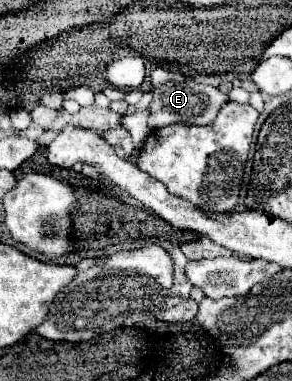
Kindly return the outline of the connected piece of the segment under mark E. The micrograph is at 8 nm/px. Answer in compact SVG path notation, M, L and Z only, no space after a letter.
M155 66L155 70L151 72L151 84L153 84L153 104L151 104L151 116L149 116L147 126L153 130L169 126L173 122L205 126L205 124L213 122L221 104L225 104L229 100L215 86L197 84L191 78L179 74L177 70L165 70L163 66Z

